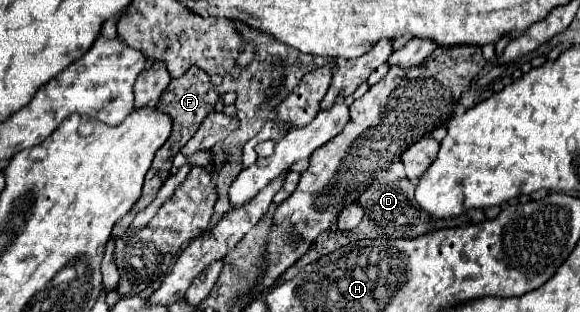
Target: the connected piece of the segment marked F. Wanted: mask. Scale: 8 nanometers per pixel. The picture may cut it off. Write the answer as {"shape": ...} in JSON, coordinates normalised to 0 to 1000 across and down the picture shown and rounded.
{"shape":[[[326,215],[309,253],[302,253],[298,272],[291,272],[291,285],[281,292],[278,317],[271,324],[271,356],[291,362],[295,388],[298,388],[298,420],[291,433],[291,446],[278,465],[278,478],[271,484],[260,542],[250,561],[250,593],[247,593],[247,625],[240,631],[240,644],[229,657],[229,683],[243,683],[271,625],[271,612],[278,606],[278,593],[288,580],[288,567],[295,561],[295,535],[298,535],[298,503],[309,490],[309,478],[336,433],[336,420],[343,413],[343,401],[350,394],[350,381],[367,356],[371,330],[378,324],[378,304],[367,279],[367,266],[360,260],[360,240],[343,221],[343,215]]]}

